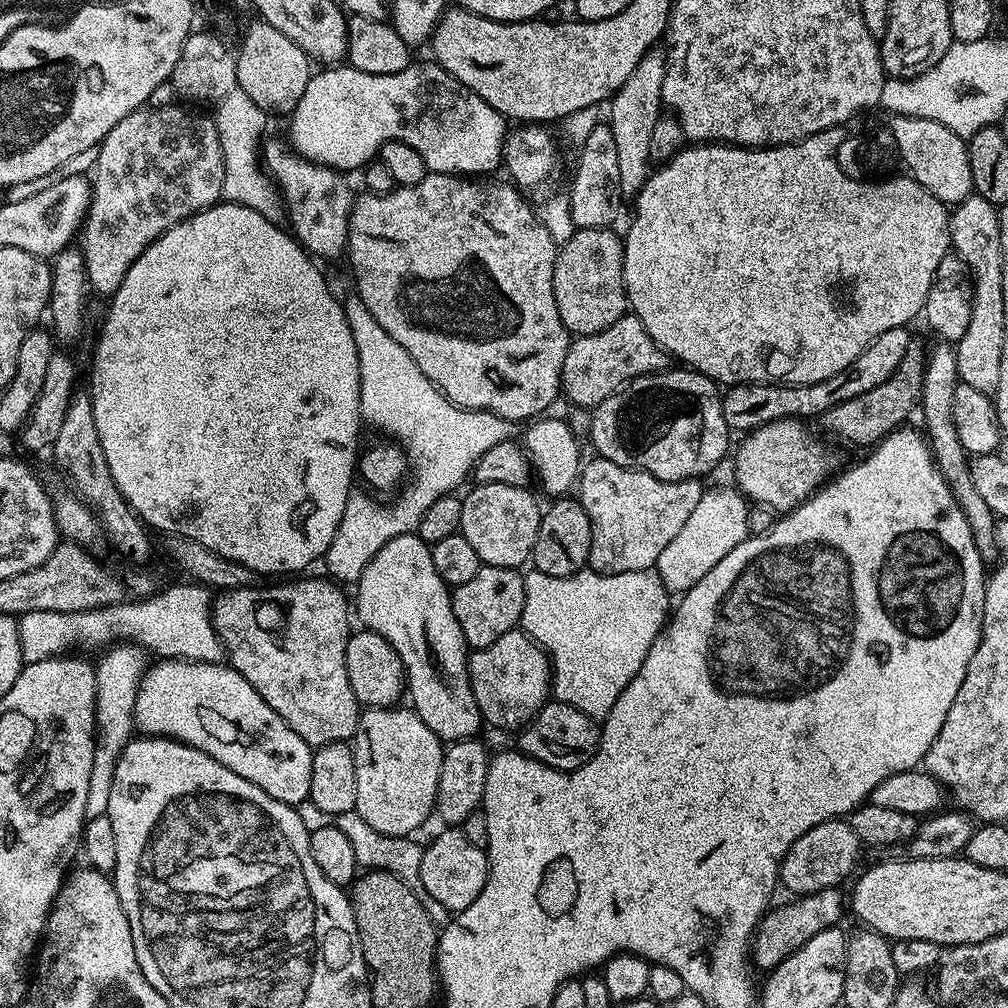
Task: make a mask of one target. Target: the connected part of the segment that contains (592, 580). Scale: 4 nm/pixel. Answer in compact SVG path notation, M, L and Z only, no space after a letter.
M652 568L609 576L591 570L581 570L573 576L551 576L535 570L529 573L524 576L524 605L519 627L548 653L552 662L551 695L566 702L566 706L574 706L574 710L582 710L582 714L593 720L603 721L614 702L618 702L618 694L622 694L638 670L642 670L642 662L646 662L654 638L664 629L670 615L670 593Z

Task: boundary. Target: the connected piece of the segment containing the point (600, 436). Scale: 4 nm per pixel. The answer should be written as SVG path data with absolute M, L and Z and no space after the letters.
M680 366L674 368L630 380L619 392L596 405L590 416L590 429L597 457L623 468L638 468L666 482L704 478L707 472L719 466L720 459L728 452L730 437L728 423L722 414L721 389L716 381L701 372L685 370Z

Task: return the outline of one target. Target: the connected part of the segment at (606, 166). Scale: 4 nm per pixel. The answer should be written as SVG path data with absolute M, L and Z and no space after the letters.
M600 122L590 136L579 145L580 157L576 160L576 173L572 176L572 189L566 203L571 209L576 228L612 228L620 216L620 179L618 178L618 150L614 134L607 123Z

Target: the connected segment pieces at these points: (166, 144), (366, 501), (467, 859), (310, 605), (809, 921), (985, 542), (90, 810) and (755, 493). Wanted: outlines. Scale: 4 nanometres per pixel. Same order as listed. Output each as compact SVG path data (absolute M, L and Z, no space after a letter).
M173 106L171 108L150 108L137 109L135 112L127 115L126 118L118 122L114 129L110 130L110 134L104 136L96 150L96 170L92 173L92 200L91 206L88 208L88 215L85 216L85 222L80 232L80 249L84 258L84 265L87 270L87 278L89 287L96 293L111 296L116 292L118 286L121 285L122 278L126 274L126 270L141 256L149 245L153 244L159 236L166 234L166 230L170 230L176 224L181 224L186 218L190 218L194 214L211 208L213 204L221 199L223 194L223 158L222 147L218 138L218 130L211 115L199 116L196 112L187 112L184 108Z
M349 295L349 300L343 301L346 322L350 322L350 334L354 334L354 346L358 346L358 366L360 367L360 415L363 423L372 428L377 428L380 432L385 432L402 449L410 469L410 479L403 485L404 493L397 498L396 504L379 504L367 491L360 492L354 490L348 496L346 510L342 510L342 522L334 534L334 542L330 542L328 553L322 557L322 564L328 567L327 575L333 581L349 580L355 582L360 579L360 575L366 570L366 566L390 542L399 536L406 536L415 533L418 522L422 522L422 517L433 502L438 502L438 498L453 495L457 491L456 487L464 479L473 475L478 458L486 454L493 446L498 446L498 442L515 437L517 435L517 425L510 420L498 418L498 414L493 412L475 412L469 408L460 408L454 402L450 402L439 392L418 370L418 362L386 334L366 310L366 302L362 302L359 296Z
M444 830L426 844L422 854L422 866L420 867L420 877L422 886L426 886L426 894L430 898L442 902L449 913L455 914L466 910L482 894L486 886L488 877L488 853L483 848L474 846L464 837L463 831Z
M304 578L293 579L296 580L293 584L268 584L265 588L253 586L229 588L221 591L212 601L212 624L216 627L216 637L220 640L223 651L226 653L227 663L235 672L242 674L242 678L246 678L246 682L250 682L250 686L254 686L254 690L258 690L258 694L262 694L262 698L286 721L286 723L288 723L290 730L294 730L294 734L298 734L305 742L313 746L348 742L355 737L356 727L360 721L360 713L362 711L362 706L356 700L354 690L350 686L350 678L346 674L346 646L348 645L350 635L350 627L348 628L350 600L349 597L347 600L347 598L336 589L339 587L337 587L331 579L300 579Z
M839 887L818 890L809 896L789 899L789 904L784 904L781 908L773 907L765 912L760 925L756 928L755 936L752 937L751 963L757 969L758 967L764 968L763 970L776 968L791 952L810 942L814 934L827 928L837 927L841 923L839 920L843 918L844 912L846 916L846 896L840 891Z
M938 340L935 343L930 344L925 351L927 360L923 374L920 414L924 416L926 438L932 456L939 466L939 472L950 486L951 493L954 494L955 501L958 502L971 528L971 533L974 534L975 545L978 546L980 556L985 560L990 560L996 552L996 517L974 486L969 470L969 457L958 438L957 428L953 424L954 390L959 384L955 347L949 341Z
M121 642L109 647L101 656L104 657L100 661L97 659L94 664L96 669L96 761L92 771L90 790L86 798L86 816L88 820L108 815L110 786L114 786L114 770L118 766L120 751L127 746L129 740L133 739L136 695L140 690L140 680L143 679L144 673L150 667L149 653L145 652L139 644L131 642Z
M782 418L756 428L741 439L744 441L736 452L734 481L741 496L752 504L770 506L777 514L787 514L803 504L837 471L837 449L827 439L819 440L804 424L807 423L803 419Z

